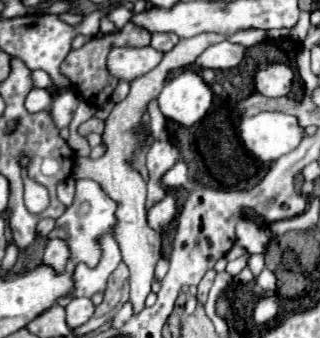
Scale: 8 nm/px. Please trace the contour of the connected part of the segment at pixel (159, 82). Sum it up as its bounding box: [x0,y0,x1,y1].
[72,32,226,314]

